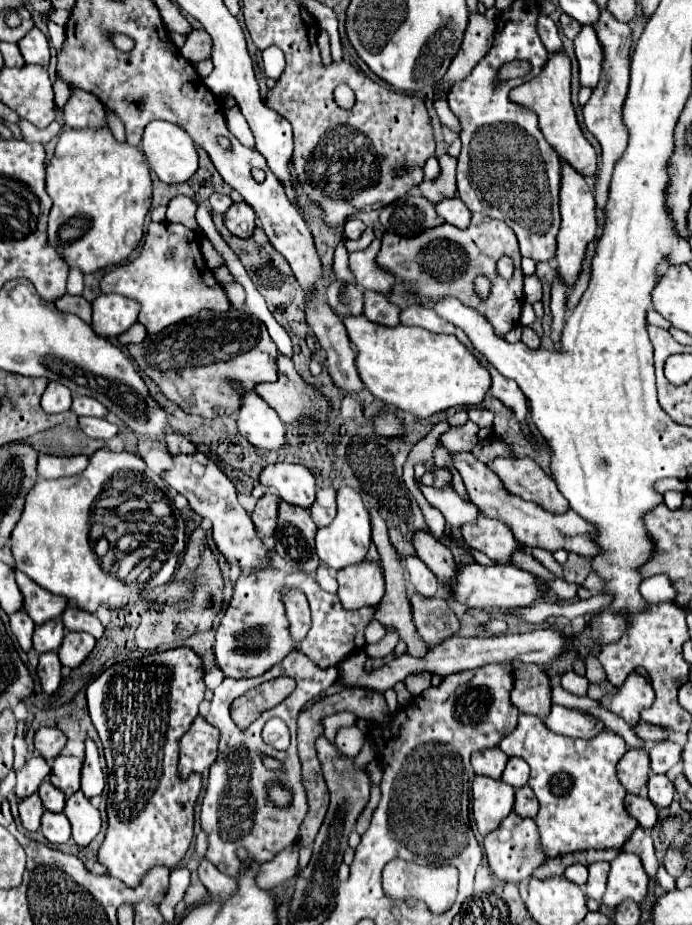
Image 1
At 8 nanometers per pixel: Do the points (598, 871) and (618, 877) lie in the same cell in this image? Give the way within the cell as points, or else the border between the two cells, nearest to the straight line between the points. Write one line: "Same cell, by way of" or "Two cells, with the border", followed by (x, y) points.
Two cells, with the border (600, 902), (601, 898), (603, 898), (603, 896), (605, 895), (605, 890), (607, 887), (610, 872), (610, 863)

